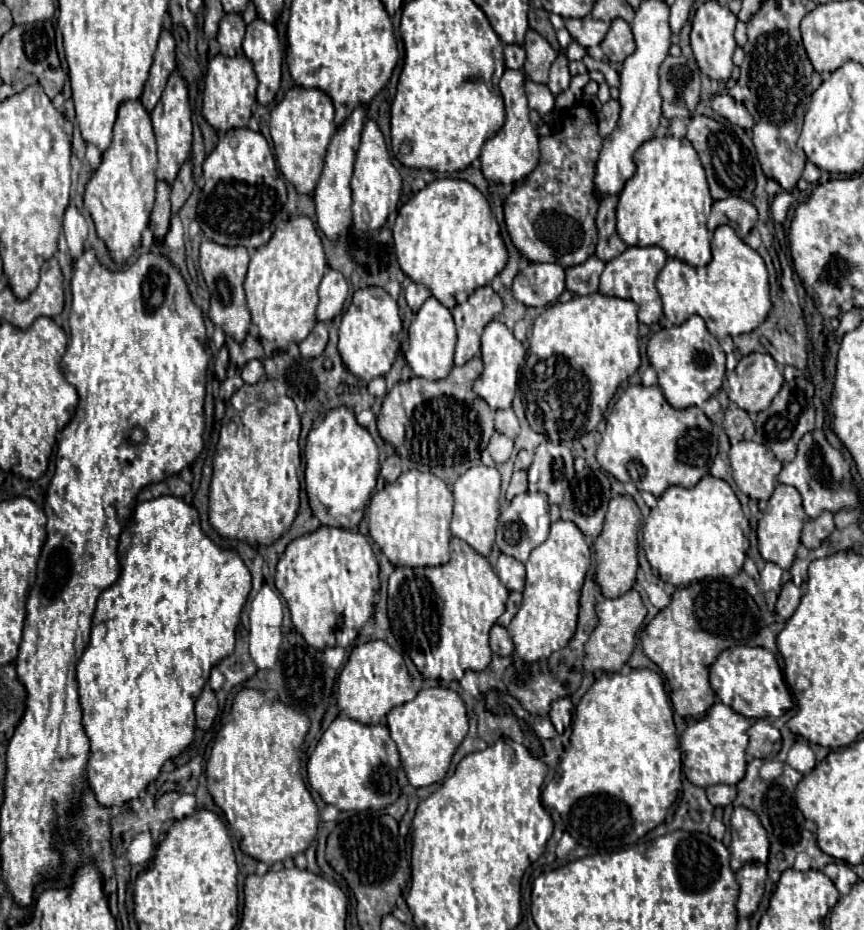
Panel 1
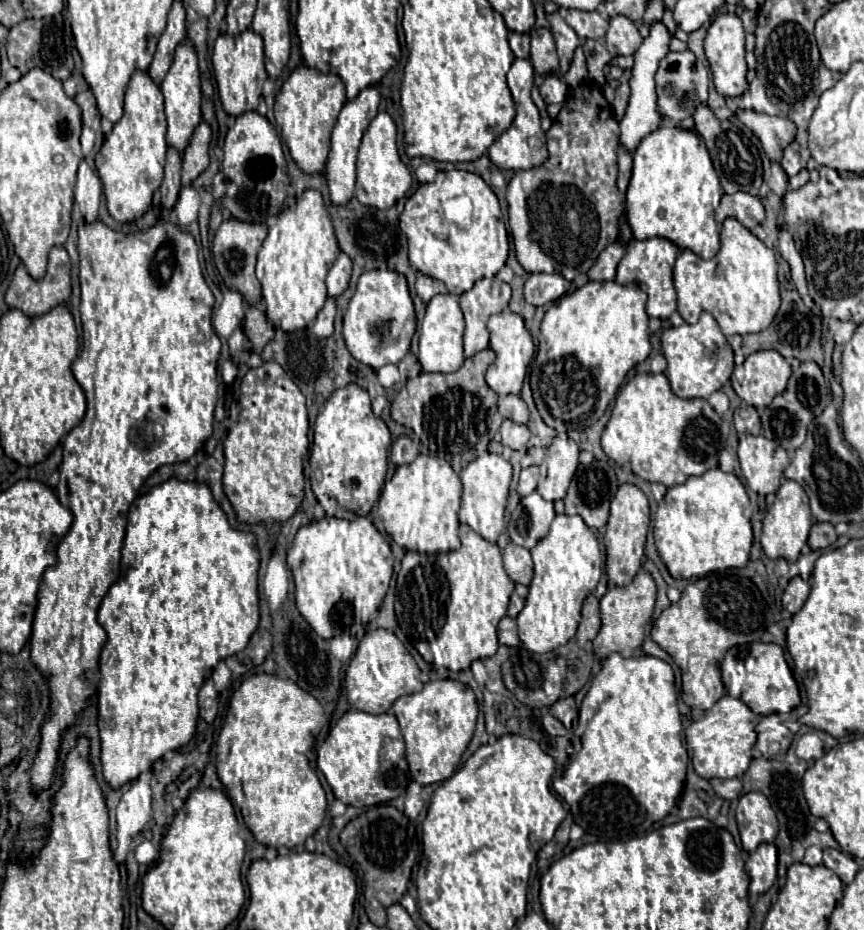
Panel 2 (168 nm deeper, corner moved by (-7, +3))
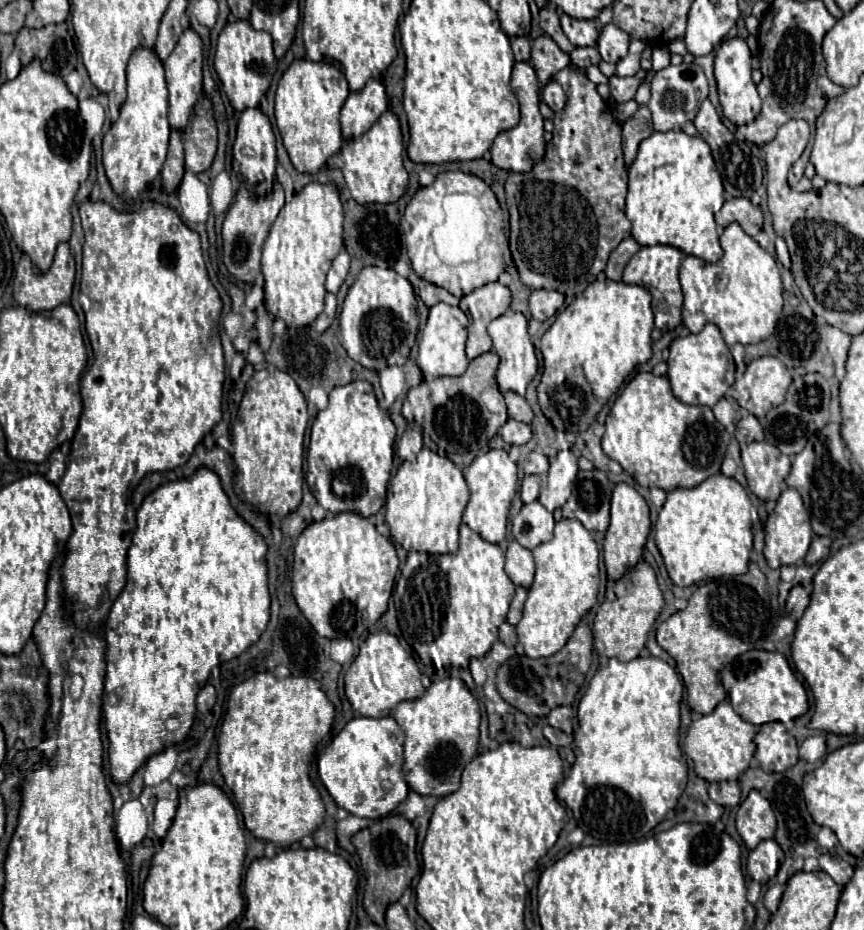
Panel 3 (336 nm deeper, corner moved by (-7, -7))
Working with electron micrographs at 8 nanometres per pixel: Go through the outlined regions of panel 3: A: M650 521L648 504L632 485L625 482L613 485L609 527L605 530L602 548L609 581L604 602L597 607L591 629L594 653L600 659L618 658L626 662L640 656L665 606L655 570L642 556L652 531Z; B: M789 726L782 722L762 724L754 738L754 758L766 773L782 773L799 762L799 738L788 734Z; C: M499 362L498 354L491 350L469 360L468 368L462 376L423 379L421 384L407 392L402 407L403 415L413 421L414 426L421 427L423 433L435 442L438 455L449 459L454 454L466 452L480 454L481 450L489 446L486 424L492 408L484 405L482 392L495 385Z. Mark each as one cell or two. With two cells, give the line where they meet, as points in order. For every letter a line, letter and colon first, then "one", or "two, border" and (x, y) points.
A: two, border (642, 559), (618, 579), (609, 580)
B: one
C: one

